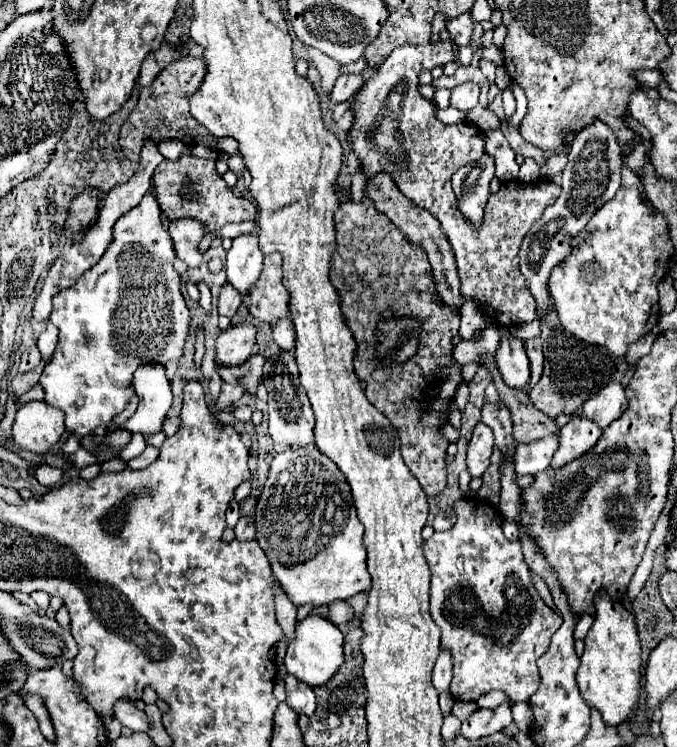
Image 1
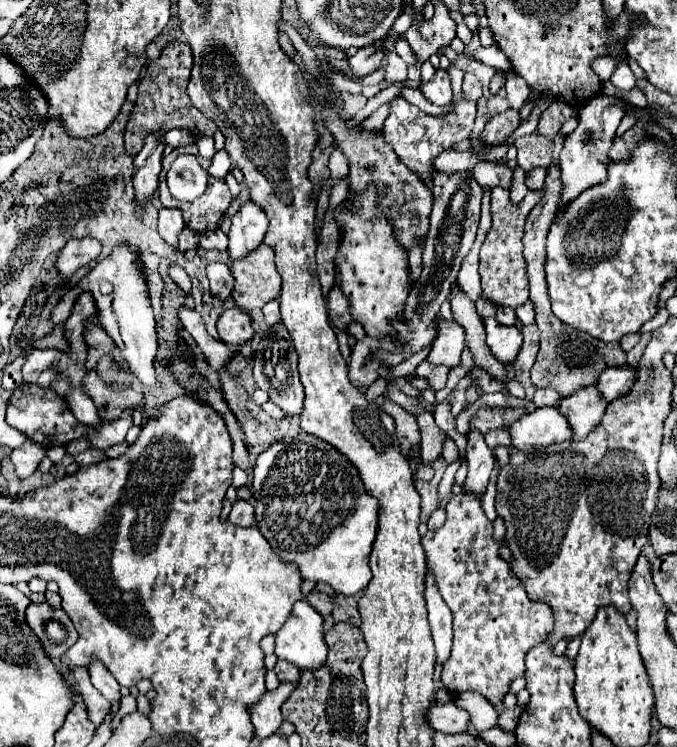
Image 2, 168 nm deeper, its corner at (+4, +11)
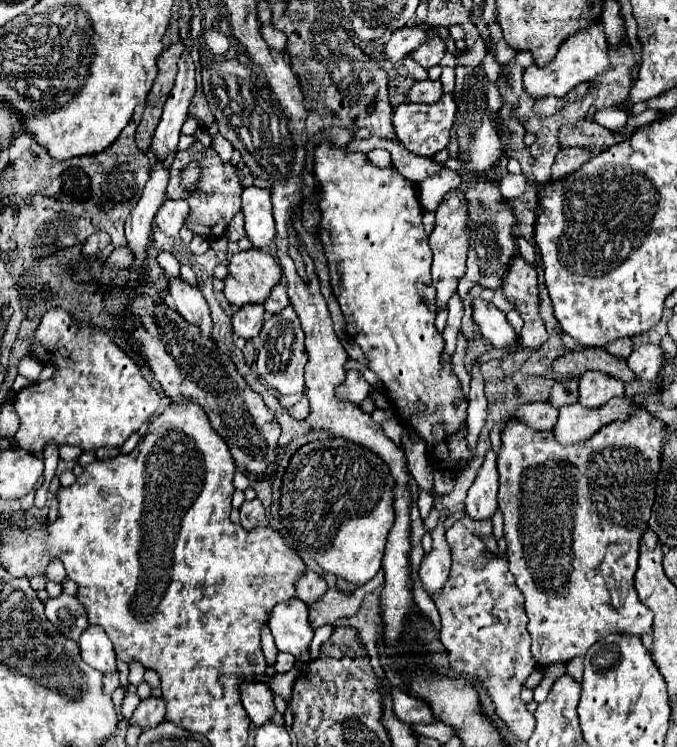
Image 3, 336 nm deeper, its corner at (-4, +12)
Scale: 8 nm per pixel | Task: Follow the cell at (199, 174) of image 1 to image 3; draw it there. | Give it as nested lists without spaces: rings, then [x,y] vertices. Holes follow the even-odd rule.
[[[197,142],[197,144],[193,144],[189,150],[175,154],[175,160],[173,160],[171,168],[169,168],[167,196],[169,196],[171,200],[181,200],[181,198],[185,198],[185,200],[189,202],[191,212],[189,212],[189,218],[187,218],[187,224],[185,224],[185,226],[187,226],[193,234],[199,234],[199,236],[203,236],[203,238],[207,238],[207,240],[215,240],[215,238],[223,236],[223,232],[225,232],[225,228],[227,228],[227,224],[229,224],[229,220],[231,220],[231,218],[239,212],[239,208],[241,208],[241,192],[243,192],[243,186],[241,186],[241,182],[239,182],[239,176],[235,174],[235,170],[233,170],[229,164],[221,162],[219,154],[217,154],[213,148],[211,148],[211,150],[205,150],[205,148]],[[191,158],[203,158],[203,170],[211,170],[211,182],[207,182],[207,184],[203,186],[203,194],[189,194],[189,192],[183,190],[181,184],[179,184],[179,170],[181,170],[181,166],[185,166]]]

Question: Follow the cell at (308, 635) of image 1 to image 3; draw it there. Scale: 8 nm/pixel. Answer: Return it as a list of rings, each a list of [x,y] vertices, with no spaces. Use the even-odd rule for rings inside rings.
[[[295,598],[277,604],[269,618],[269,628],[279,652],[303,656],[309,652],[315,628],[309,620],[309,606]]]

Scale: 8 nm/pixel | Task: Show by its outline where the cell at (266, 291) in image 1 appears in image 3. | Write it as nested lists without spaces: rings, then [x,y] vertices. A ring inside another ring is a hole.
[[[251,248],[237,252],[229,260],[229,276],[225,280],[225,298],[235,304],[263,304],[275,284],[281,282],[281,266],[267,250]]]

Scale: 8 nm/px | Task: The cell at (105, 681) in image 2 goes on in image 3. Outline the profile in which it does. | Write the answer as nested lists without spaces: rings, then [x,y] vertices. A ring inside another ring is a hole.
[[[89,626],[83,636],[79,638],[81,646],[81,658],[99,670],[103,676],[115,676],[119,674],[117,670],[117,660],[115,660],[115,650],[103,628]]]

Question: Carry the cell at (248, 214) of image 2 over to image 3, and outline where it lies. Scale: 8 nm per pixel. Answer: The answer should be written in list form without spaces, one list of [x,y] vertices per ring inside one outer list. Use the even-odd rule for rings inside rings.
[[[245,188],[243,190],[243,216],[245,216],[245,232],[249,242],[255,248],[265,248],[275,238],[273,210],[271,210],[271,192],[269,188]]]

